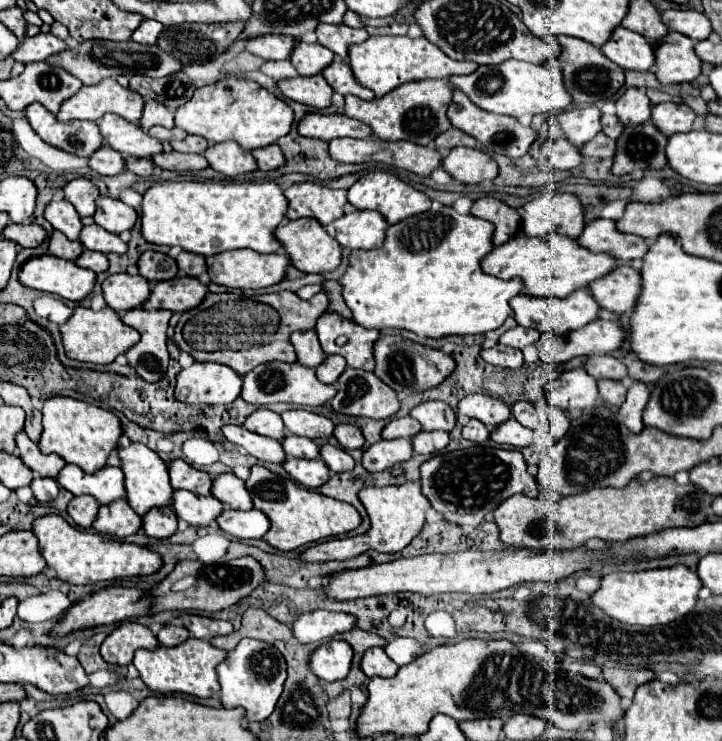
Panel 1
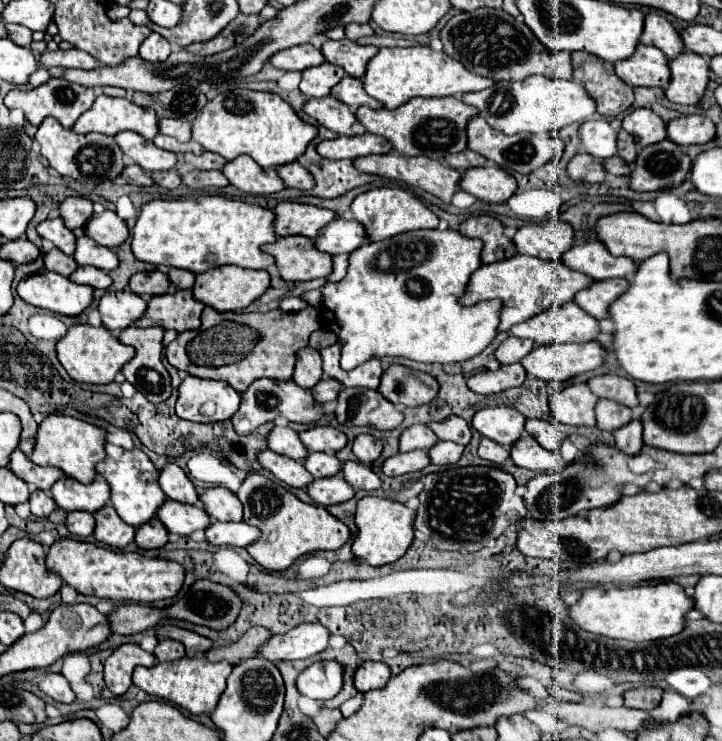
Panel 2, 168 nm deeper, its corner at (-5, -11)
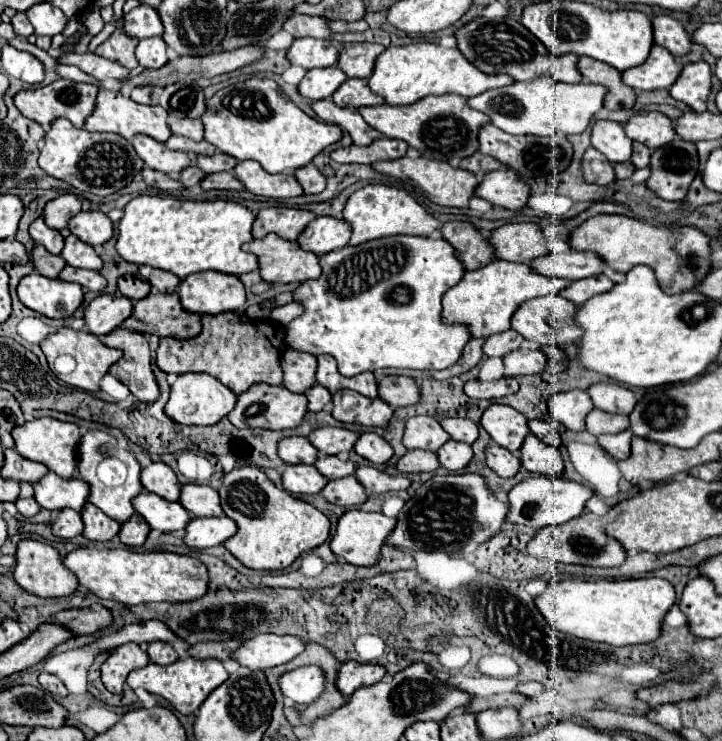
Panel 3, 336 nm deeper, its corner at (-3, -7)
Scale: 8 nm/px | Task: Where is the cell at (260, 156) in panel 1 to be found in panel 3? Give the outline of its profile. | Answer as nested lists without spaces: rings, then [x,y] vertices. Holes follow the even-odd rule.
[[[312,163],[308,167],[300,167],[300,171],[294,171],[294,177],[302,183],[304,193],[320,193],[326,187],[324,175]]]

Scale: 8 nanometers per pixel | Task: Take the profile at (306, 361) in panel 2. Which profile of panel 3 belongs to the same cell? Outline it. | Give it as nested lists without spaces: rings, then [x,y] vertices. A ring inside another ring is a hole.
[[[286,349],[282,353],[284,387],[294,393],[304,393],[316,385],[316,357],[304,351]]]

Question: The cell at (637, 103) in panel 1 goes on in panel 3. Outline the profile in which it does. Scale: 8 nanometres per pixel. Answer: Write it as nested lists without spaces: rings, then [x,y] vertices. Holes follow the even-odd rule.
[[[642,111],[632,115],[628,123],[624,123],[624,131],[632,141],[640,141],[648,149],[662,147],[676,137],[672,121],[660,111]]]

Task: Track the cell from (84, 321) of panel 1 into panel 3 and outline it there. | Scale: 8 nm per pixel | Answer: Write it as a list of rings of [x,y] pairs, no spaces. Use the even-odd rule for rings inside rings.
[[[62,327],[48,335],[40,343],[50,369],[68,385],[82,389],[82,391],[98,391],[100,389],[100,379],[108,373],[108,369],[120,359],[122,351],[116,351],[112,347],[106,347],[96,335],[86,333],[86,331],[74,331],[72,327]]]

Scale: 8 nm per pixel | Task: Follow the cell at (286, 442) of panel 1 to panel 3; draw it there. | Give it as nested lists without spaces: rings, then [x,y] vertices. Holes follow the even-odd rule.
[[[320,455],[314,463],[314,467],[326,477],[326,479],[340,479],[340,477],[346,477],[346,475],[352,475],[356,465],[352,461],[342,461],[338,459],[336,455],[330,457],[330,455]]]

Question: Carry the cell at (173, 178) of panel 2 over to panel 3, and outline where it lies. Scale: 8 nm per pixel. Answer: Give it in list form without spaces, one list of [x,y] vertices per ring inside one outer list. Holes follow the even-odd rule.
[[[186,167],[182,173],[180,173],[180,183],[184,185],[184,187],[194,187],[200,179],[204,177],[204,171],[200,171],[198,167]]]

